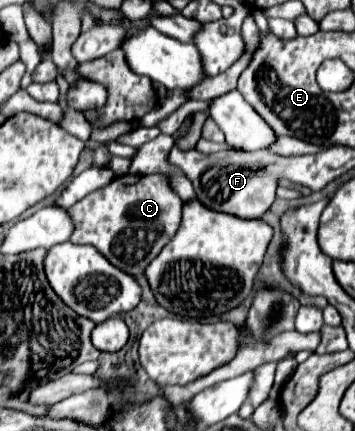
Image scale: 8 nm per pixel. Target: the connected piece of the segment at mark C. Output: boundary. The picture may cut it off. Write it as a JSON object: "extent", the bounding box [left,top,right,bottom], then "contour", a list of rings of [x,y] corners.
{"extent":[68,174,182,278],"contour":[[[124,174],[108,186],[90,192],[72,208],[68,208],[76,224],[70,240],[74,244],[90,244],[98,248],[116,268],[140,278],[156,254],[174,238],[182,222],[182,200],[168,188],[164,176]]]}

